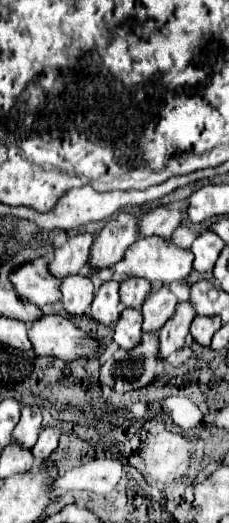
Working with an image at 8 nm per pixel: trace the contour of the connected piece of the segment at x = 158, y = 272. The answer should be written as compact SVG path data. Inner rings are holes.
M156 236L152 240L136 240L124 254L124 258L120 262L116 262L114 266L110 268L104 268L100 272L96 272L96 276L100 280L116 280L116 282L122 282L130 276L140 276L140 278L146 278L148 282L158 282L158 284L170 284L170 282L176 282L176 280L184 280L188 278L188 274L192 272L192 252L190 250L182 250L182 248L176 248L170 240L156 240Z

